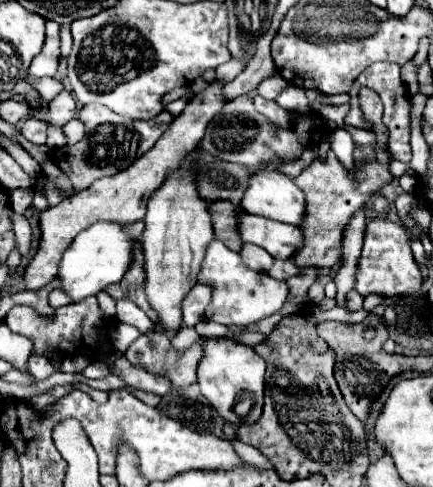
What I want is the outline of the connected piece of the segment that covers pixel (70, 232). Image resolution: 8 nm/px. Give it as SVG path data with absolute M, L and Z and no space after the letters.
M219 81L209 83L201 93L197 93L195 97L191 97L187 101L185 111L173 119L171 127L161 135L159 143L155 143L155 147L151 147L151 151L147 151L147 155L139 157L131 167L119 171L117 175L111 175L107 179L97 179L91 187L87 187L87 191L79 191L77 195L65 197L59 205L41 211L41 215L39 215L39 227L41 227L39 247L37 247L35 257L31 259L31 263L25 267L25 271L21 275L25 289L37 291L37 289L49 285L57 277L57 263L59 263L63 251L71 245L71 241L75 239L75 235L79 231L83 231L99 221L113 221L119 225L141 221L145 217L147 201L149 201L151 193L157 191L165 183L167 175L175 169L175 165L179 165L181 159L199 145L199 141L205 135L207 123L217 113L221 113L225 105L227 105L227 99L223 97L223 83L219 83Z

